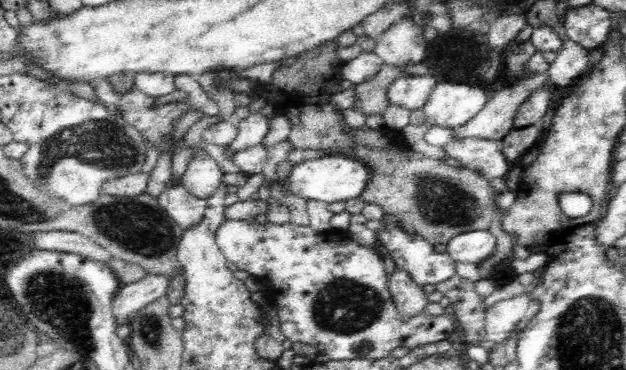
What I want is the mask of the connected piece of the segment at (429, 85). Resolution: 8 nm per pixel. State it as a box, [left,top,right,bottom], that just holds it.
[386,75,438,109]

